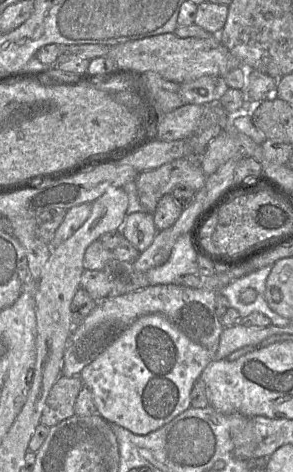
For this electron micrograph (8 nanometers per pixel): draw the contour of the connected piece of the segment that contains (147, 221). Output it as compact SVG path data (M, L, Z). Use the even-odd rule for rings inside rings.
M135 212L127 215L120 231L124 237L140 252L145 251L153 242L157 233L153 214Z

